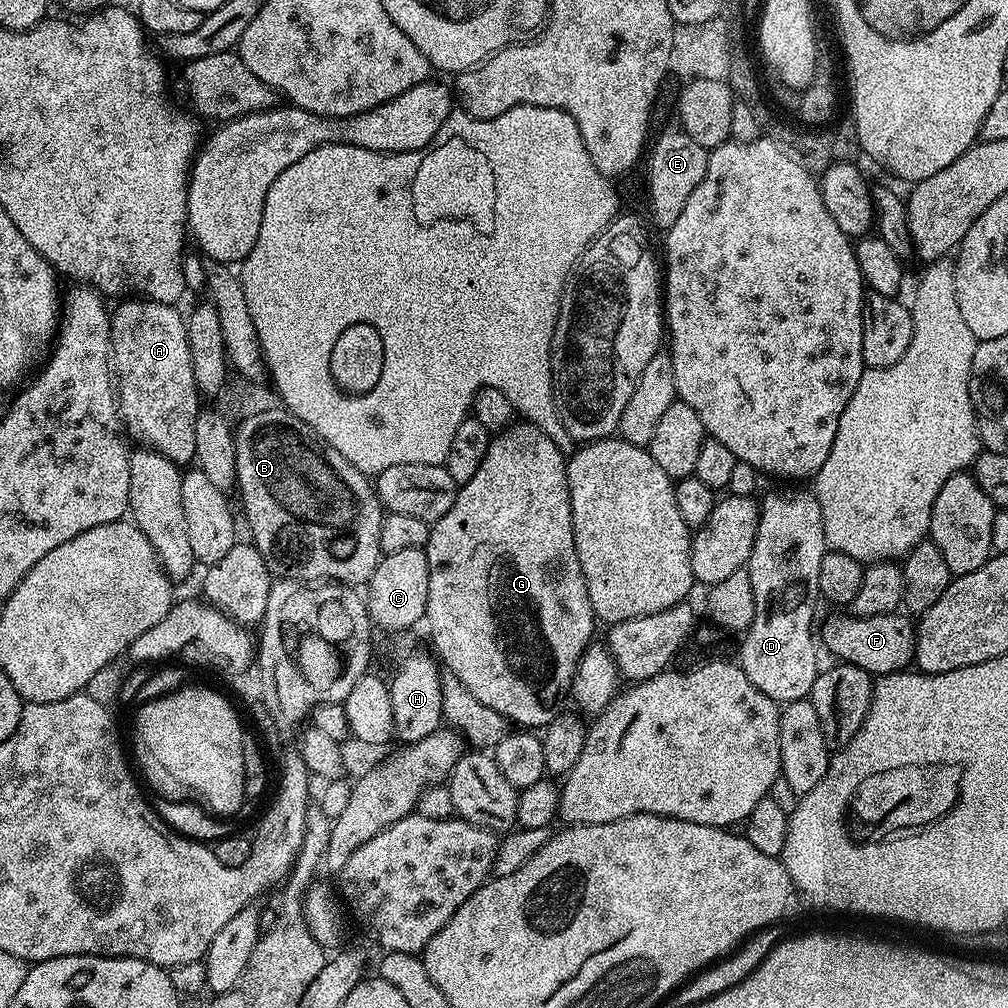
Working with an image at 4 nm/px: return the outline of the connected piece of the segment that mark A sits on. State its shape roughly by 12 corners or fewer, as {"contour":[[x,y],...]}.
{"contour":[[111,313],[127,435],[177,466],[196,454],[200,396],[185,317]]}

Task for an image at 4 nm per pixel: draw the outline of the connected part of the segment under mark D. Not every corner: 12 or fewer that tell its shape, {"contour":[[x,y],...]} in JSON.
{"contour":[[772,492],[746,565],[738,663],[781,705],[816,681],[826,551],[808,492]]}

